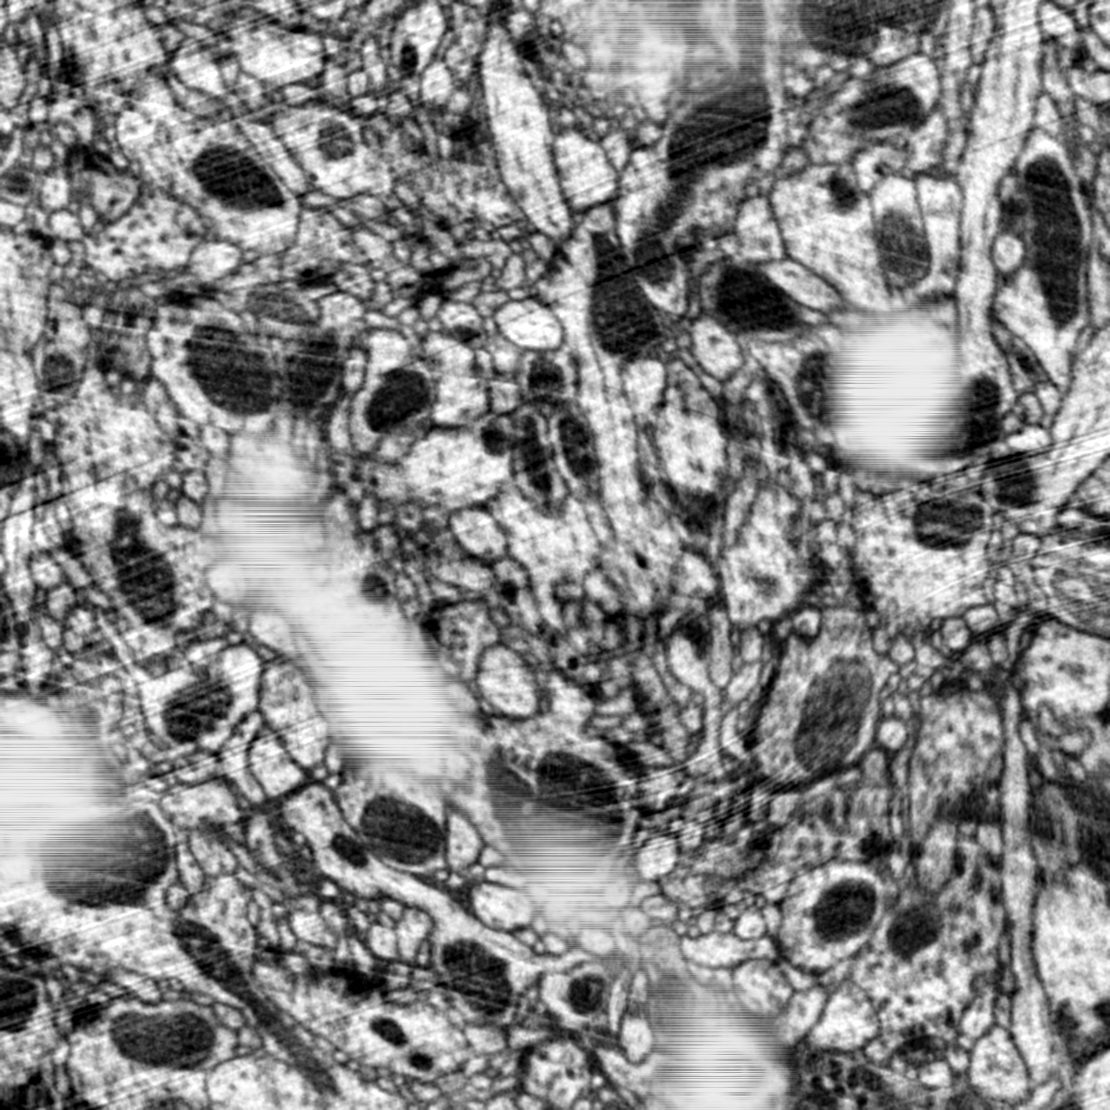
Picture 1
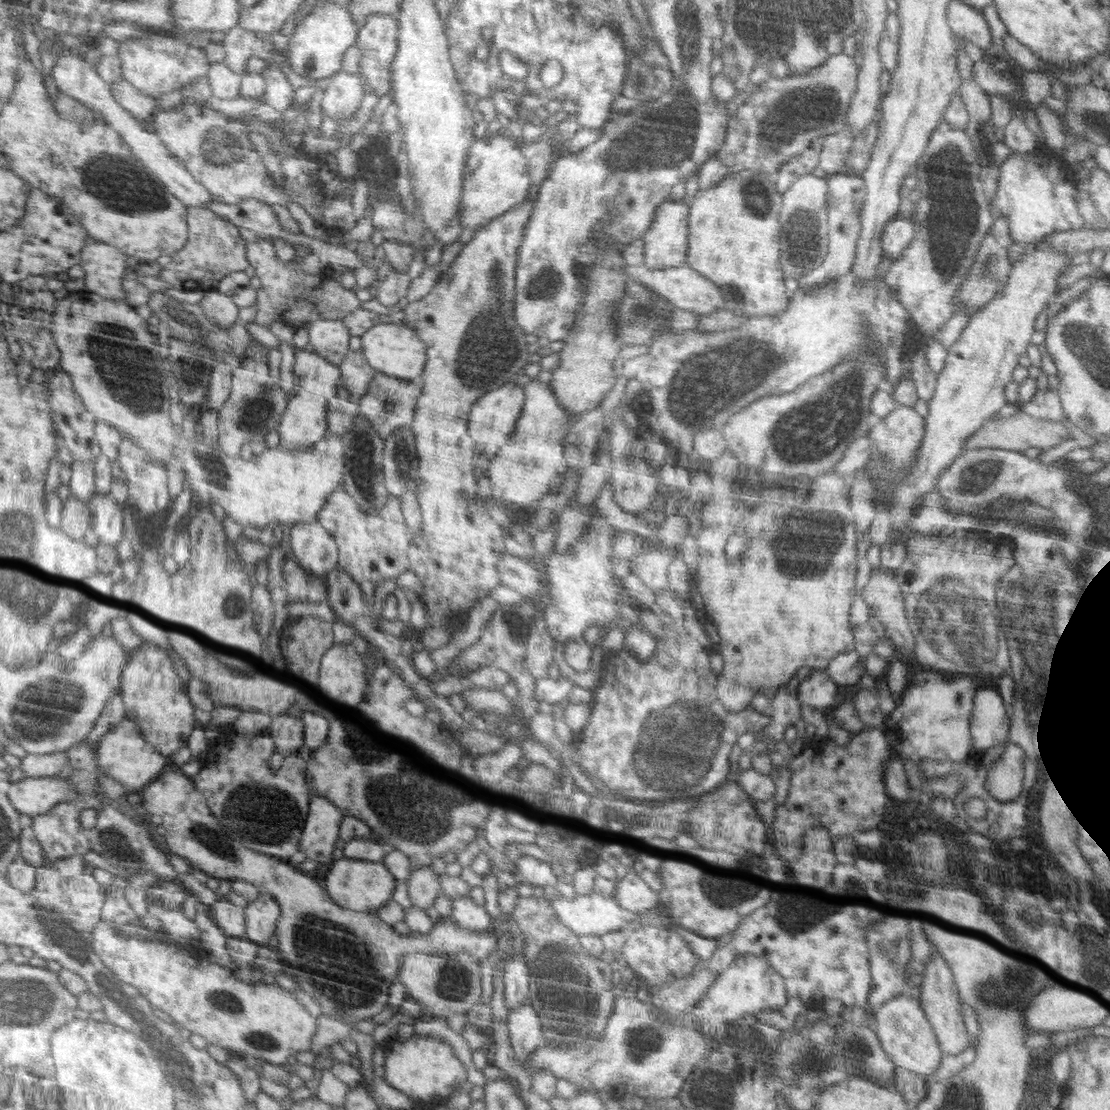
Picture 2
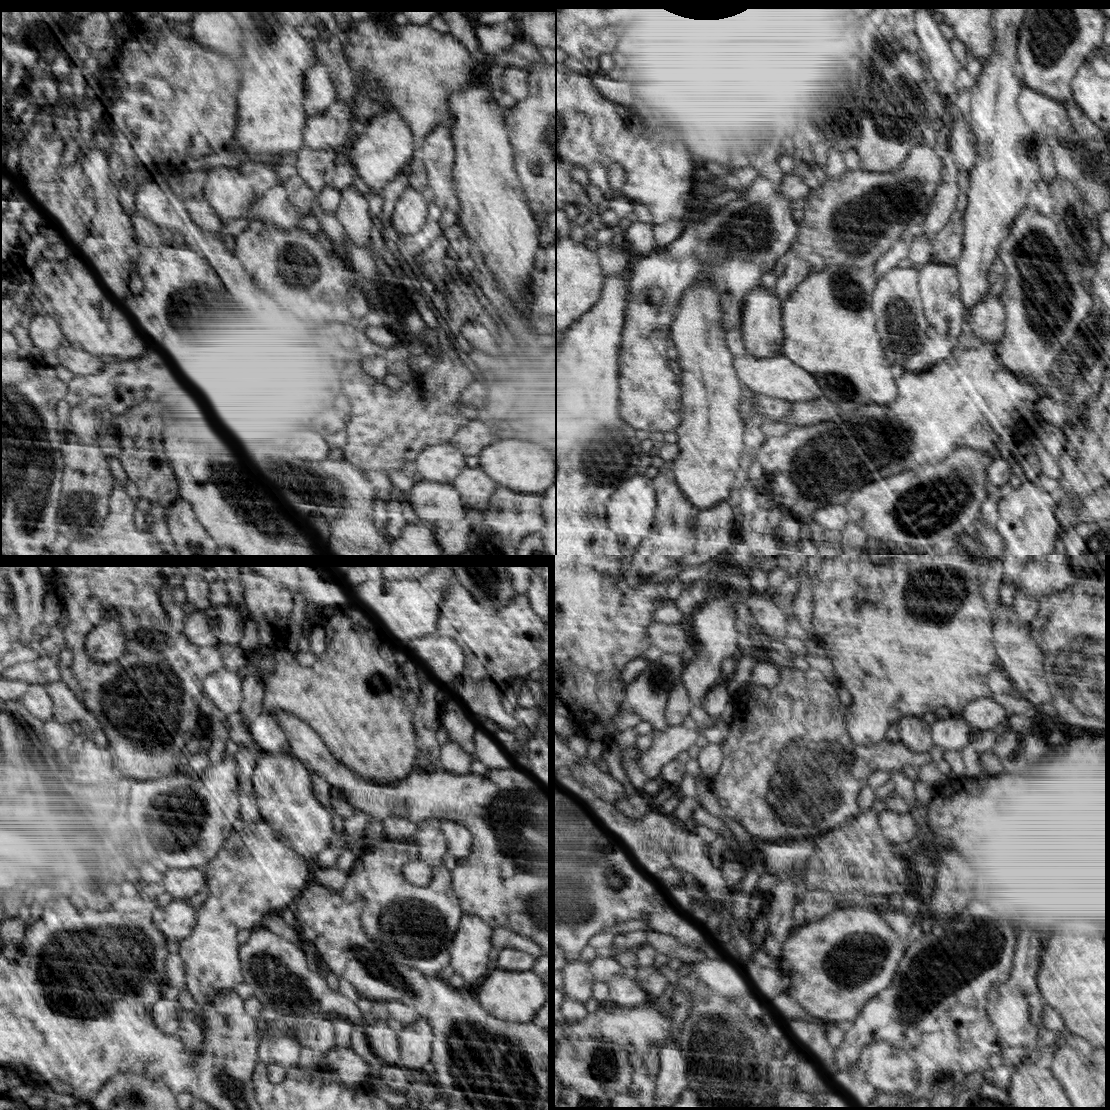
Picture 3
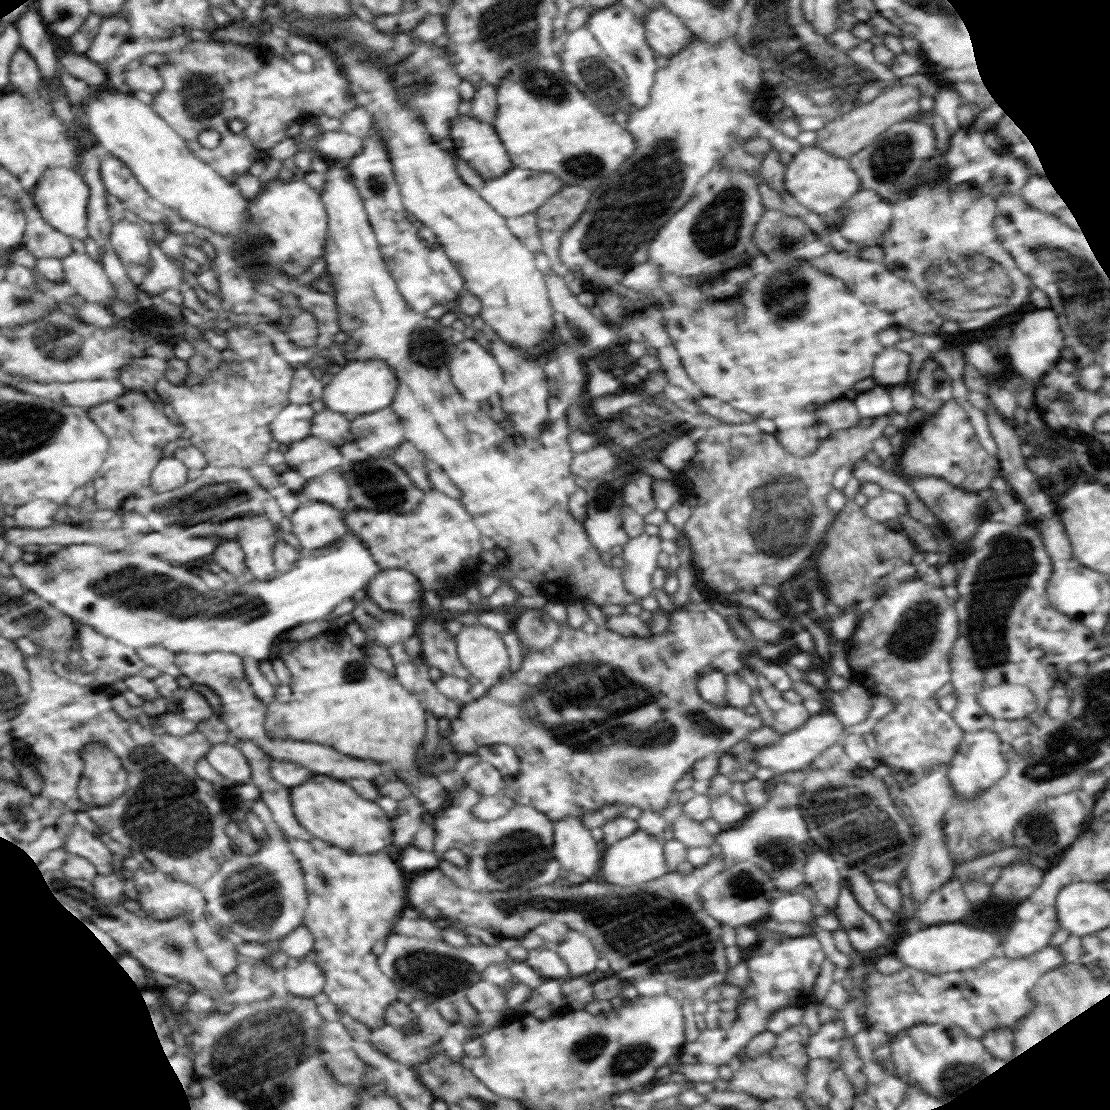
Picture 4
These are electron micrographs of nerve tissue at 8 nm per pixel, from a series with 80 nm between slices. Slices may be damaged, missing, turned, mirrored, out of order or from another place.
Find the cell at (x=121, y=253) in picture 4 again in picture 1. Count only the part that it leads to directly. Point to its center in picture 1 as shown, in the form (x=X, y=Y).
(x=437, y=85)

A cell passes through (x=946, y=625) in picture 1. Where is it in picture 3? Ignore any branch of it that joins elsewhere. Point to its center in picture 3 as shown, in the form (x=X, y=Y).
(x=954, y=733)

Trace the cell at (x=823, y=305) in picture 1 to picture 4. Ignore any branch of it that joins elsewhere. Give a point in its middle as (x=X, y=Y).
(x=520, y=192)

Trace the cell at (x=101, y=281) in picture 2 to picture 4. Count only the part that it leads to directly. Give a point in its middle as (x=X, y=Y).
(x=40, y=513)

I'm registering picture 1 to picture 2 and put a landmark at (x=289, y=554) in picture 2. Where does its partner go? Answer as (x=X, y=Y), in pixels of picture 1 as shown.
(x=444, y=543)

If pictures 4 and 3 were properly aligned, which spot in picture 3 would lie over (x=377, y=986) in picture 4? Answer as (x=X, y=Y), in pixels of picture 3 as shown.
(x=225, y=966)

